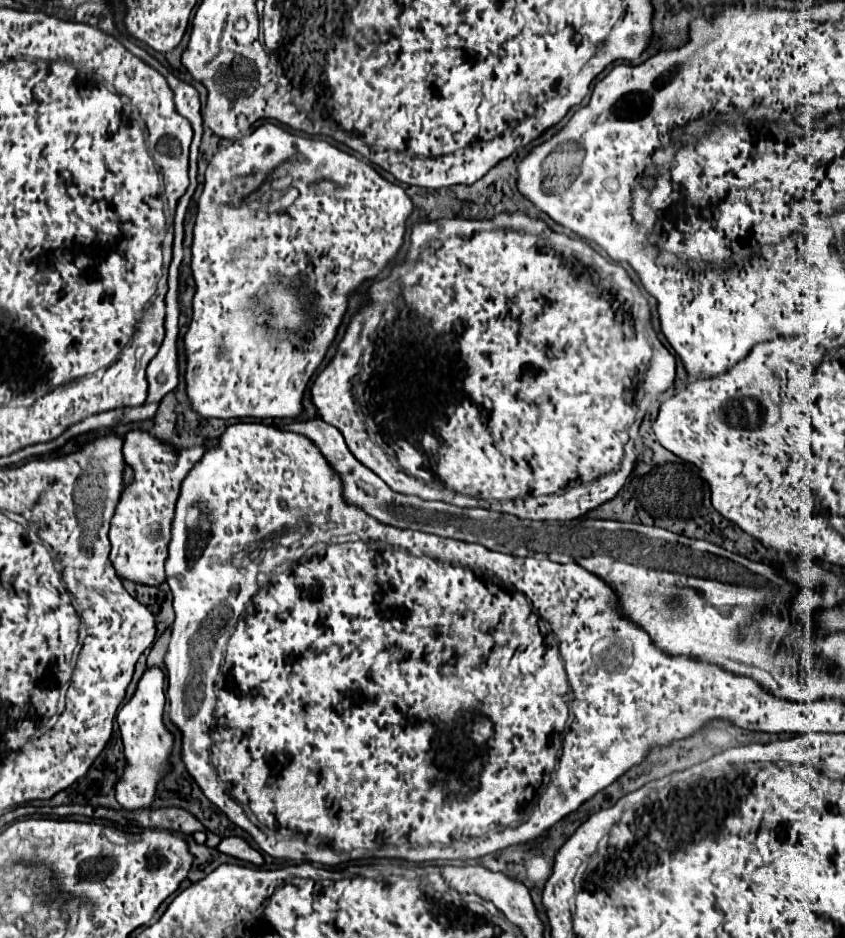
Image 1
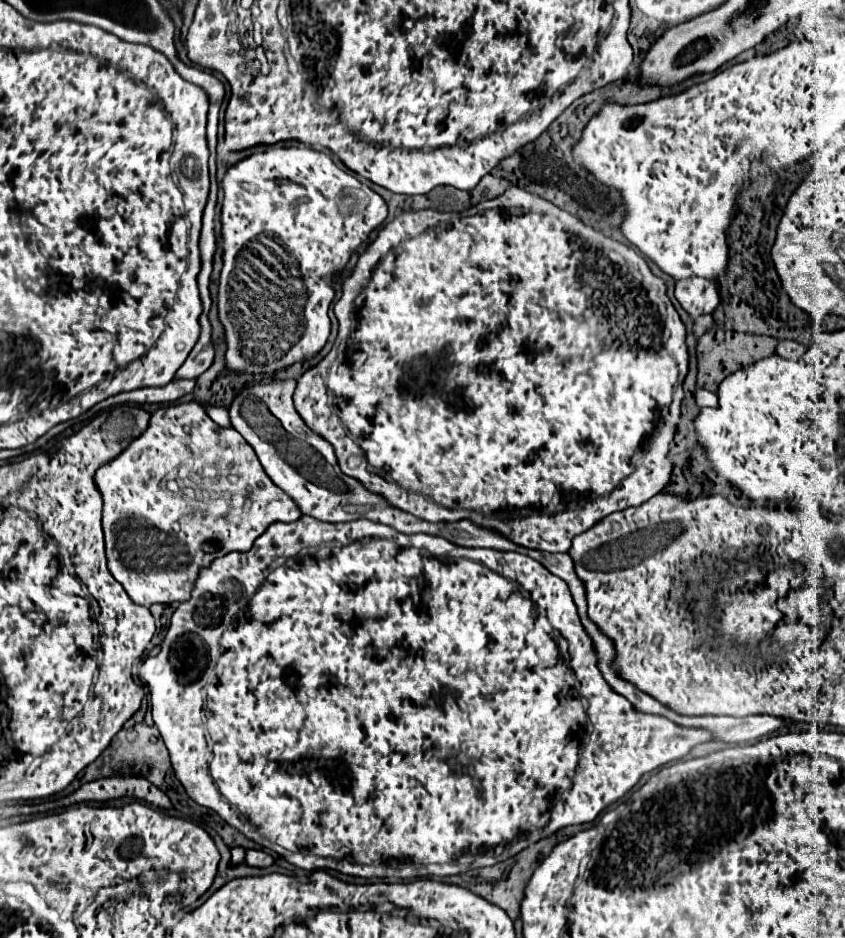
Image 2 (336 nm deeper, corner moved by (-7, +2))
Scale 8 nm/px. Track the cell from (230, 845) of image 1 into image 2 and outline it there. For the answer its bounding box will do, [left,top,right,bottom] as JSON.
[246,850,272,868]

